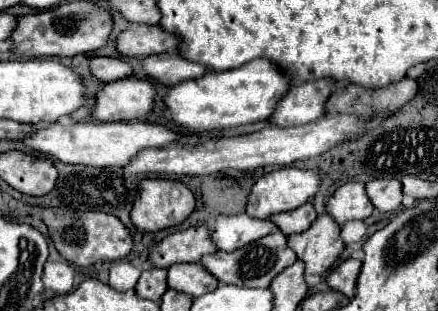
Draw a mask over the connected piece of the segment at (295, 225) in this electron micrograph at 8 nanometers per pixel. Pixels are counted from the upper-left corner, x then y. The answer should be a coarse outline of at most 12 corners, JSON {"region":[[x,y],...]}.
{"region":[[311,202],[271,216],[287,236],[307,230],[317,212]]}

